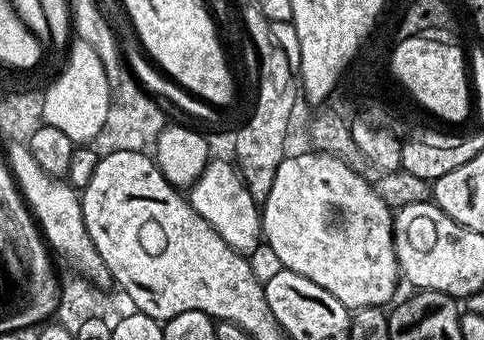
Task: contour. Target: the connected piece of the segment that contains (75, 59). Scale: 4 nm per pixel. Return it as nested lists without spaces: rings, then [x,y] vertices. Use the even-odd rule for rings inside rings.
[[[76,40],[70,46],[66,57],[67,66],[60,71],[59,78],[48,87],[47,93],[42,94],[42,120],[48,125],[65,131],[65,135],[69,135],[69,139],[73,143],[91,143],[101,131],[107,114],[105,106],[109,103],[109,79],[105,79],[105,67],[101,63],[101,59],[97,59],[97,51],[93,51],[93,47],[89,47],[89,43]]]

